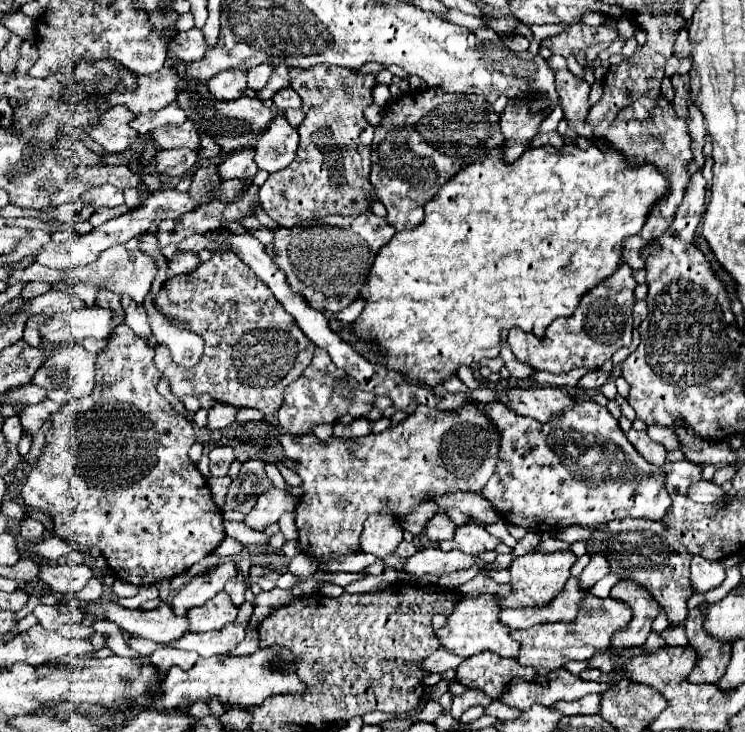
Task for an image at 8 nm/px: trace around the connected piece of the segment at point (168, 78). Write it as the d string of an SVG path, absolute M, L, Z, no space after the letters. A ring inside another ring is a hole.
M164 63L162 71L158 71L156 75L140 75L136 91L118 87L116 91L100 97L98 101L108 101L110 105L128 105L136 113L148 113L176 101L180 89L180 77L176 75L176 71L172 71L172 67L168 67L168 63Z

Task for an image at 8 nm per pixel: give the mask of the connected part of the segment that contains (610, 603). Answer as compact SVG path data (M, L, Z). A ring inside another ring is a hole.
M588 595L584 599L584 605L580 607L580 615L576 617L576 623L566 629L564 623L546 623L540 627L524 629L524 631L512 631L512 637L520 641L520 655L518 661L520 665L532 665L538 671L536 681L546 685L548 683L548 673L554 671L556 667L562 667L564 663L572 659L586 661L590 659L596 651L604 651L610 647L610 641L618 629L624 629L632 621L632 609L628 603L622 599L600 599L594 595Z

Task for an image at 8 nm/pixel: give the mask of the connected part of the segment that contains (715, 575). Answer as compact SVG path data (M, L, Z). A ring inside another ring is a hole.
M696 555L692 559L692 587L700 593L706 593L708 589L718 587L726 577L726 567L722 561L708 561Z

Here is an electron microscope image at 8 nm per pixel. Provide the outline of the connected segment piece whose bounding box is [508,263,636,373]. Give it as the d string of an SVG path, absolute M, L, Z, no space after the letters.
M622 263L620 271L616 271L612 279L606 279L600 287L594 287L584 295L572 317L552 321L544 339L538 339L536 335L528 335L526 331L512 327L508 331L508 343L512 345L516 359L538 371L550 373L568 373L576 367L586 367L590 371L598 369L620 347L628 347L632 343L632 307L636 301L634 287L636 281L632 277L632 269Z

